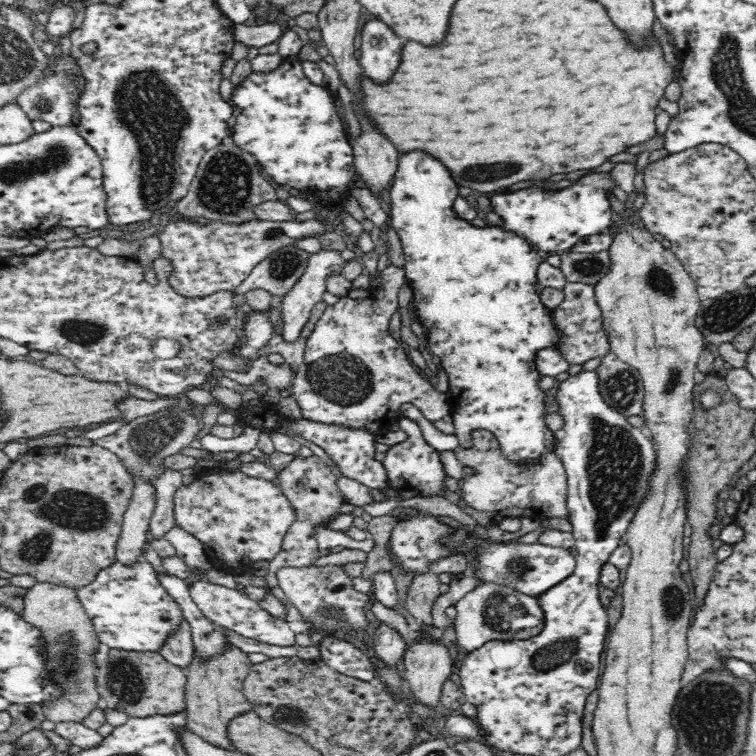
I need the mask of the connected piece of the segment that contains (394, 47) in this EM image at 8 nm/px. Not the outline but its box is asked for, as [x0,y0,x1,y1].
[359,17,402,82]

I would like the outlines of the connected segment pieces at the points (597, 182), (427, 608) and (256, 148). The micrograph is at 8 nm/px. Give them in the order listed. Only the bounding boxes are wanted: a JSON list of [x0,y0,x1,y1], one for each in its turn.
[[490,173,616,254],[406,573,440,625],[228,53,356,207]]

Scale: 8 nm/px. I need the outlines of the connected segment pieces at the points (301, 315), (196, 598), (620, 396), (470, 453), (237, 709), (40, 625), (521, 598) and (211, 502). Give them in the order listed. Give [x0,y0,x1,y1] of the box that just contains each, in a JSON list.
[[282,250,354,342],[187,579,296,647],[593,351,645,417],[453,431,568,524],[185,643,252,749],[21,583,102,723],[453,581,544,660],[174,470,296,575]]

